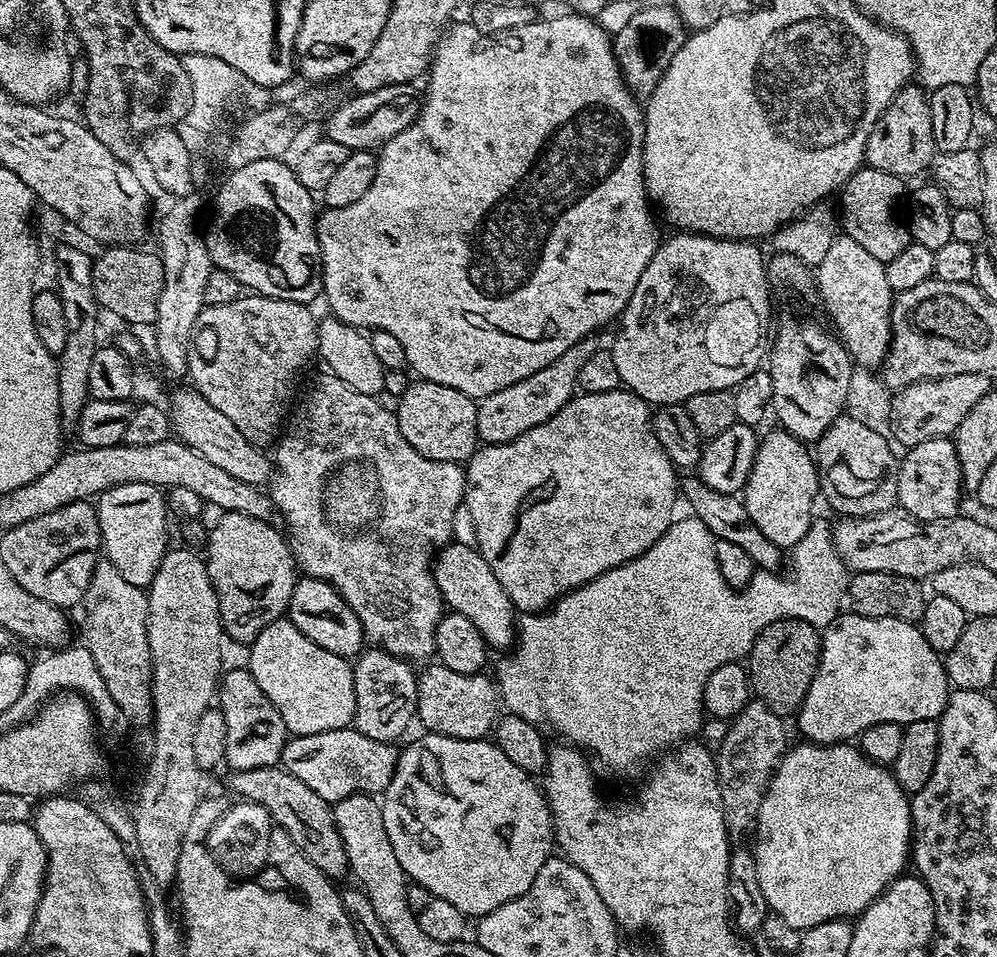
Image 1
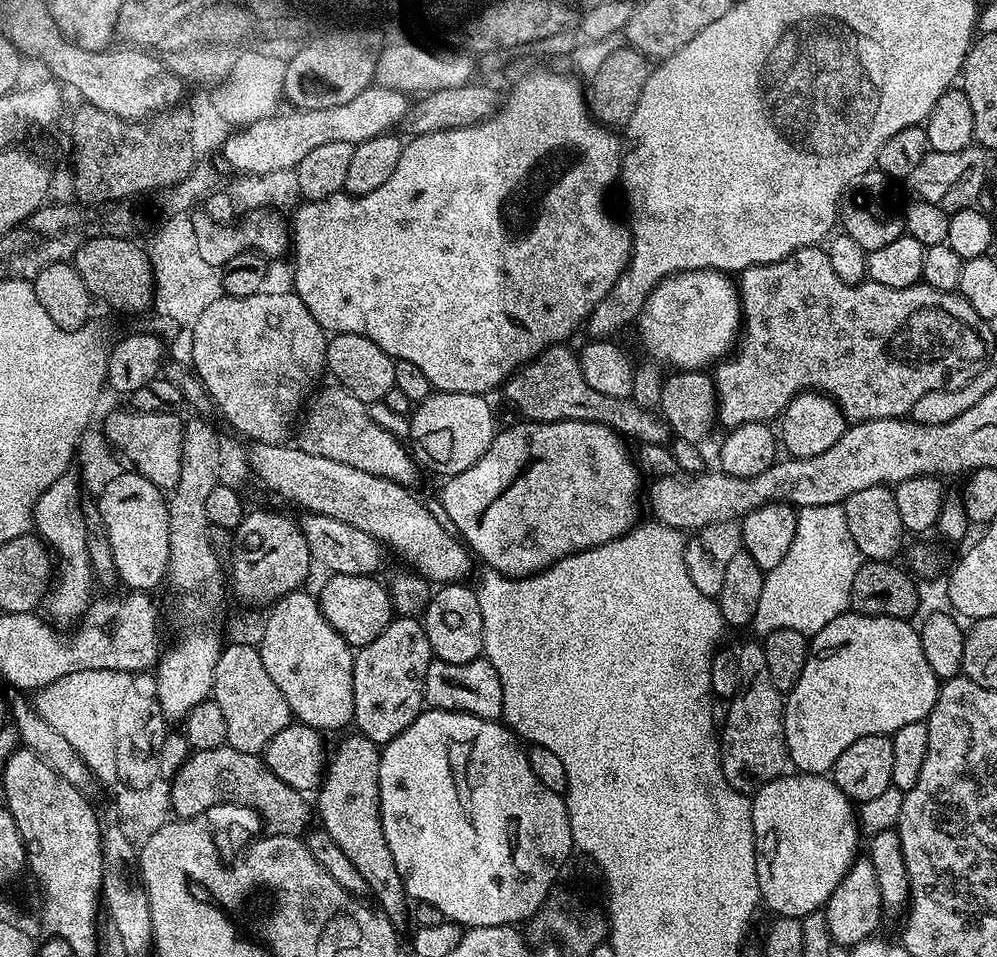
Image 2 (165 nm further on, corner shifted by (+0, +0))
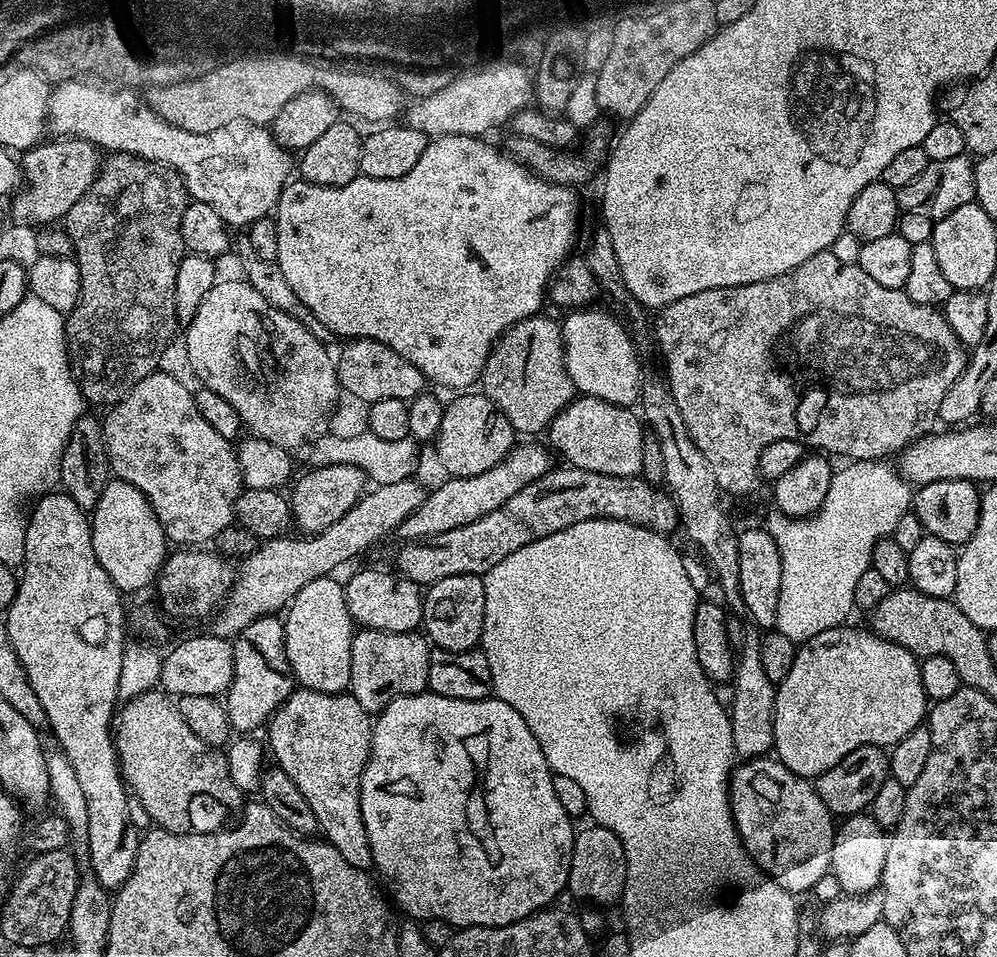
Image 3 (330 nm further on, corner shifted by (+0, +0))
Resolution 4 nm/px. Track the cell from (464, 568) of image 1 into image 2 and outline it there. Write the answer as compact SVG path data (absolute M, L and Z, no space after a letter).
M256 442L248 452L249 466L270 491L277 492L284 500L293 500L304 512L326 514L338 518L338 522L358 526L358 530L373 536L385 549L392 551L393 548L433 585L458 584L469 579L473 553L445 527L439 515L436 517L422 501L412 497L411 487L366 474L366 470L354 470L354 466L346 466L346 462L334 462L334 458L322 458L298 446L288 446L284 442Z

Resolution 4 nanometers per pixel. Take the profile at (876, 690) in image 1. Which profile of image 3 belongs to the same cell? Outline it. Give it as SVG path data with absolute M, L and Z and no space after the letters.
M841 626L822 630L822 634L803 641L797 647L794 666L790 666L790 674L786 674L784 681L777 687L776 709L774 710L774 752L780 763L785 764L796 776L805 778L820 776L826 770L830 770L830 766L834 766L834 762L842 762L842 758L846 758L846 754L850 754L850 750L858 750L858 746L866 746L867 744L894 745L902 738L906 738L906 734L910 734L910 730L921 727L922 721L925 719L926 697L920 677L920 660L918 657L910 650L877 636L871 630L863 632L860 628L848 627Z

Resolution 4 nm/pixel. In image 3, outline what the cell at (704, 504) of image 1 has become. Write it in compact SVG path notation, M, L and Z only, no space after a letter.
M577 395L548 425L547 443L557 457L564 456L565 465L573 468L611 476L639 476L644 470L646 428L641 417L632 411L623 404Z

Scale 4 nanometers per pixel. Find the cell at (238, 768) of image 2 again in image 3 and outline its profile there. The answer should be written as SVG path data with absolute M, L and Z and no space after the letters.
M163 690L148 691L129 698L123 707L114 724L119 767L127 791L155 827L185 831L185 808L196 794L210 794L228 810L241 807L242 793L230 778L227 755L219 747L202 742L184 724L179 703L172 696Z

